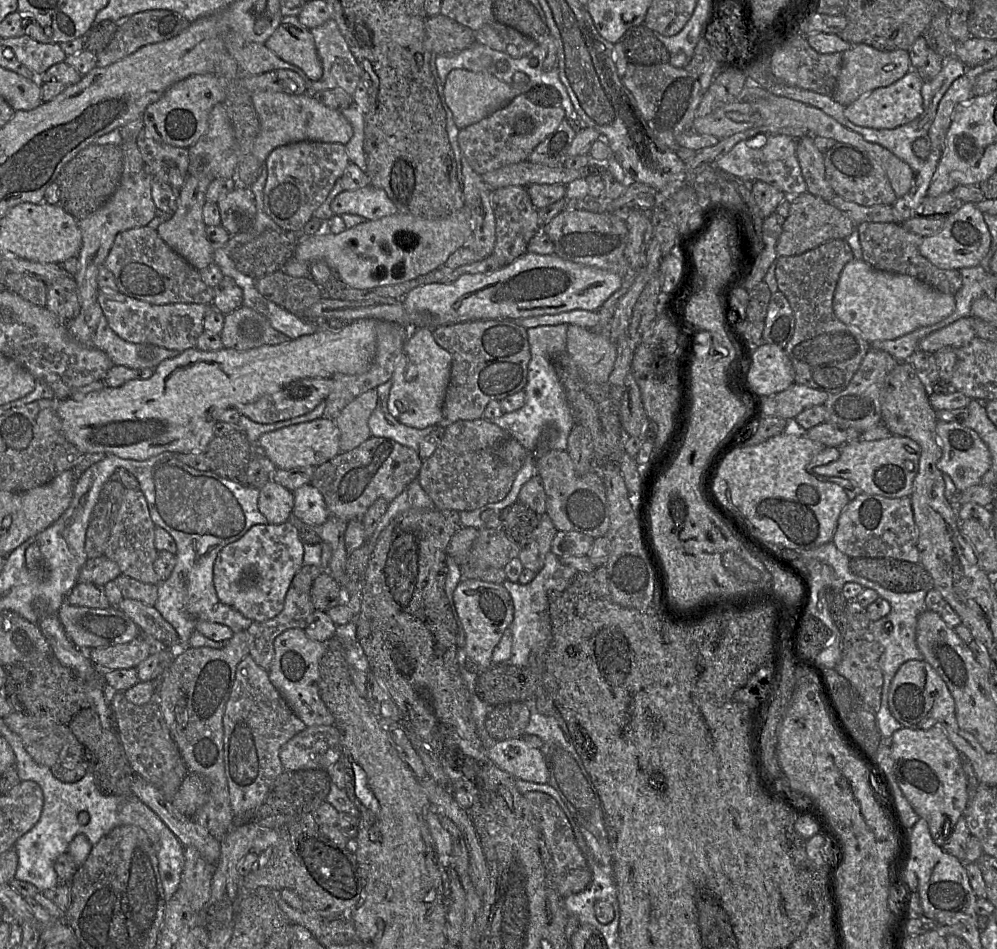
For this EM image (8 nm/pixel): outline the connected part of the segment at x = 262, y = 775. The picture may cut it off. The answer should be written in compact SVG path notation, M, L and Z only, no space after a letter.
M248 654L237 666L235 681L223 716L224 768L234 823L246 812L254 811L263 804L275 780L284 771L279 756L281 747L305 728L304 722L296 716L271 683L268 672Z

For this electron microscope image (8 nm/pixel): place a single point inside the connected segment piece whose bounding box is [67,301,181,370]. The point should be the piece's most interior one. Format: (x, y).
(90, 328)

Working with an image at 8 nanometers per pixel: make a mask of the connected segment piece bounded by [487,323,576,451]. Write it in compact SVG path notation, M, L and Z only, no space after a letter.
M568 324L542 325L527 329L531 360L528 364L526 395L524 405L513 412L504 412L500 417L487 419L516 439L527 451L534 451L538 445L543 427L552 427L555 431L549 449L566 450L568 436L576 425L564 388L559 380L555 359L566 353Z

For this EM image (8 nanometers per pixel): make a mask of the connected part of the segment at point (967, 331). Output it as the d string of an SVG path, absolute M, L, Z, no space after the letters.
M973 316L964 317L924 337L918 349L934 353L944 347L955 349L970 342L975 336Z

